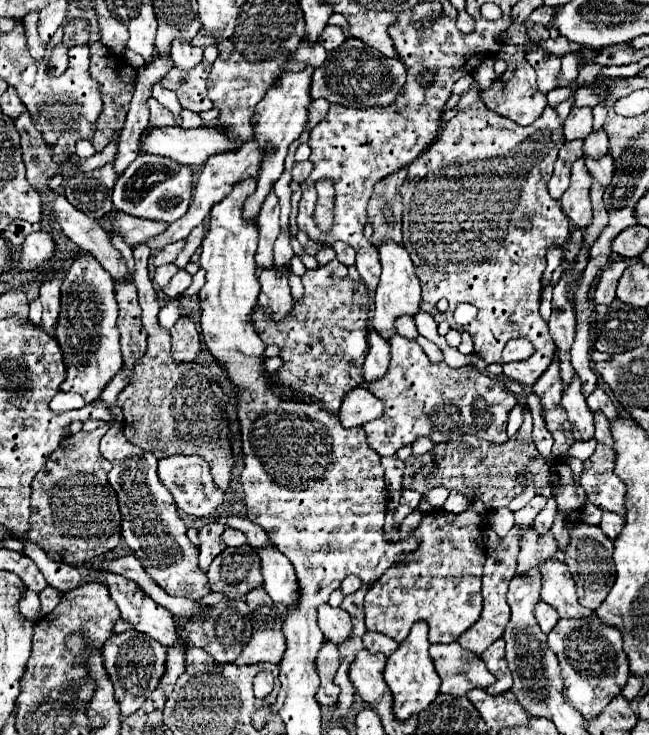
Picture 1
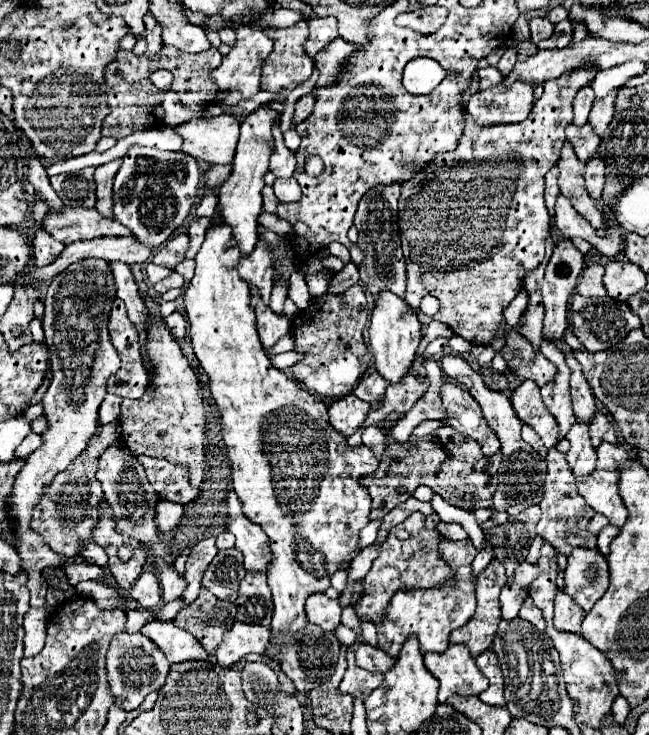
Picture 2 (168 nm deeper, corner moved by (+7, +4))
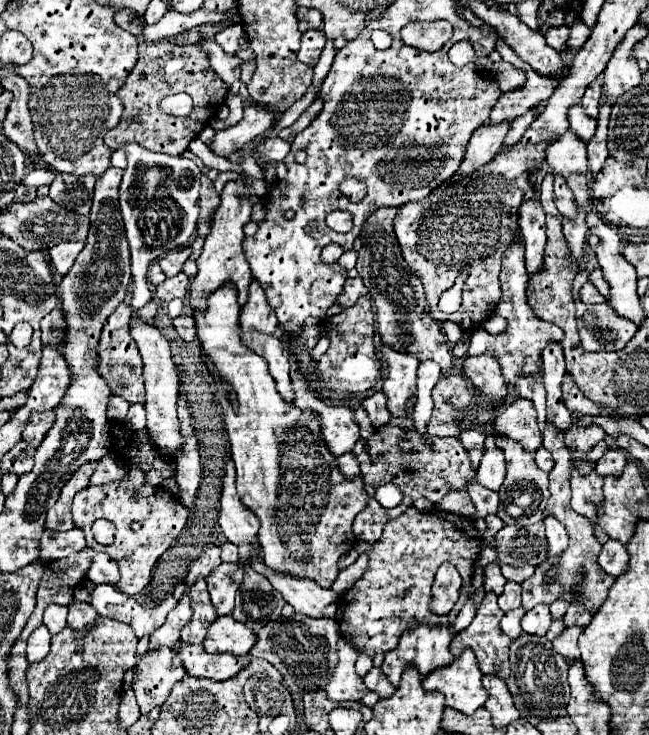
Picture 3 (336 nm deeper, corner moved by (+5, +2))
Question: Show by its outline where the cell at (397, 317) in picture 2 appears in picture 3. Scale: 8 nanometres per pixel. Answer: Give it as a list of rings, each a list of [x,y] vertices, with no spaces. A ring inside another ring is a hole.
[[[381,346],[383,360],[387,362],[387,378],[383,392],[387,396],[387,410],[393,418],[405,418],[409,404],[417,402],[417,366],[419,358],[401,354],[389,346]]]

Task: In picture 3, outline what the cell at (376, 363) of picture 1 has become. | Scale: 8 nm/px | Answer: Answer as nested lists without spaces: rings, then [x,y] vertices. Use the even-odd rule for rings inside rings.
[[[375,392],[373,396],[369,396],[369,398],[365,398],[365,400],[361,402],[363,408],[367,410],[367,414],[369,414],[369,418],[371,418],[371,422],[373,422],[375,428],[385,426],[387,420],[391,418],[385,402],[387,402],[387,398],[385,398],[383,392]]]

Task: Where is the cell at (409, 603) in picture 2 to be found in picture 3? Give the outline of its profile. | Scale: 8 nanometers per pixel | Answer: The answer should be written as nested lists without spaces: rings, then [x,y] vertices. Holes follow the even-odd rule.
[[[419,624],[413,632],[405,632],[399,640],[399,646],[391,652],[385,654],[385,662],[383,662],[383,672],[387,674],[389,682],[397,688],[399,686],[399,680],[401,680],[401,674],[407,666],[415,666],[417,672],[421,674],[421,680],[431,674],[433,670],[437,668],[443,668],[447,664],[451,664],[455,658],[451,656],[449,652],[449,642],[453,640],[455,634],[451,634],[451,628],[449,626],[427,626],[427,624]]]

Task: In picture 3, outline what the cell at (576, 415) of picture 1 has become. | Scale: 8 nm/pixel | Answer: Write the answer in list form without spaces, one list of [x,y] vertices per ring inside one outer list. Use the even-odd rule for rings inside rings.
[[[573,468],[573,472],[571,472],[571,490],[573,490],[571,508],[591,520],[591,524],[595,528],[595,536],[597,536],[599,542],[609,540],[607,534],[597,522],[599,506],[603,506],[603,476],[599,476],[595,470],[587,476],[581,476]]]

